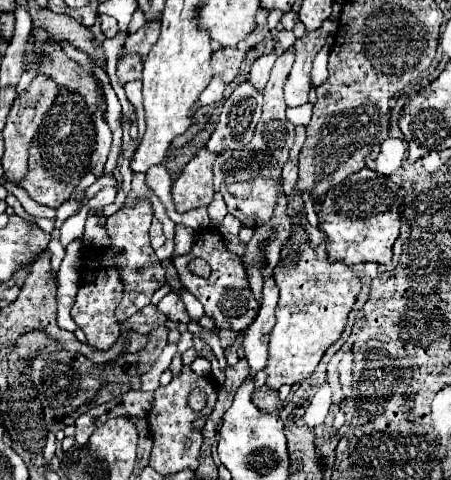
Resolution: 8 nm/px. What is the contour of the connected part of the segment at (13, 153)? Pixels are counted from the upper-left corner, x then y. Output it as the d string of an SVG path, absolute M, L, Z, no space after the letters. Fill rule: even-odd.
M35 78L27 86L27 90L23 90L17 96L17 100L15 100L15 104L13 104L13 108L9 112L9 118L7 118L7 126L3 130L5 154L3 154L1 162L3 162L3 168L5 168L5 176L3 178L7 182L19 184L25 178L25 174L27 174L27 152L29 152L31 140L33 140L37 128L41 126L43 116L47 114L47 110L51 108L53 100L57 98L57 94L59 94L59 86L57 86L57 82L53 78Z

